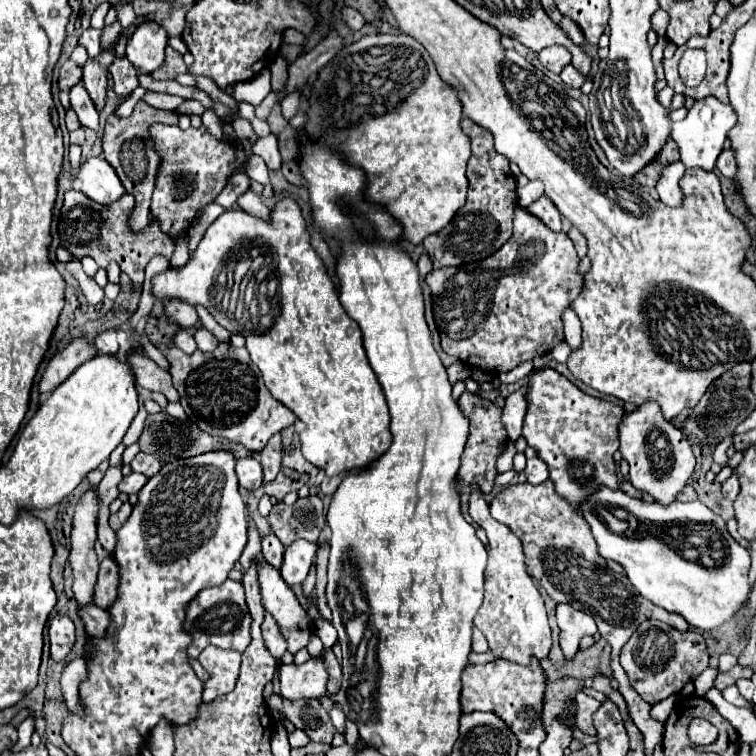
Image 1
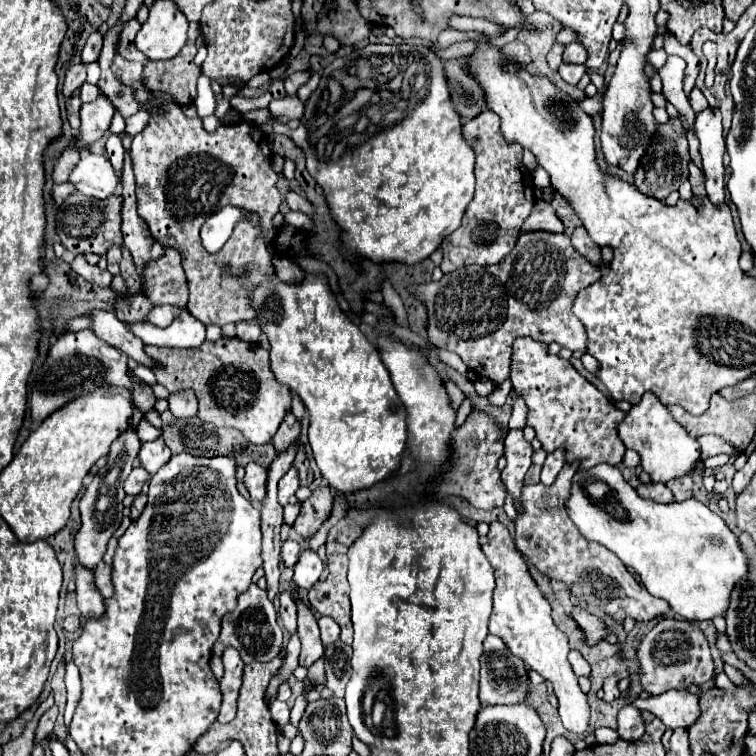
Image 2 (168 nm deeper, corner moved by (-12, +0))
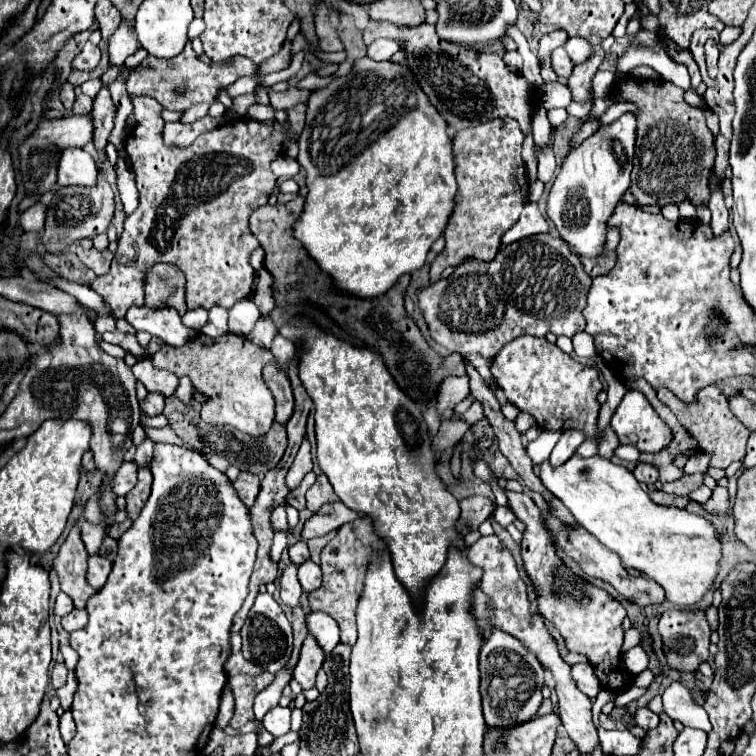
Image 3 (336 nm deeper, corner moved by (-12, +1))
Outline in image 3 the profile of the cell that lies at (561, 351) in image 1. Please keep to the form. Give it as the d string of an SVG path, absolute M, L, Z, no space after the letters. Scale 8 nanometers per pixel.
M580 332L572 338L574 344L574 354L580 358L594 358L596 356L596 348L594 348L594 338L586 332Z

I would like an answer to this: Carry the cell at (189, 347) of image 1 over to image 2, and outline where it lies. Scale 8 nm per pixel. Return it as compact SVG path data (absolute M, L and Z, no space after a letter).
M188 311L180 313L174 323L166 329L160 329L152 323L134 323L132 333L140 337L146 345L156 347L180 347L180 349L196 349L206 341L204 325L196 321Z

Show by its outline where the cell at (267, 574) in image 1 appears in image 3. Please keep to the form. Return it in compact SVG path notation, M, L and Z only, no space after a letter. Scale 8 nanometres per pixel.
M308 634L300 650L300 660L294 668L294 680L298 680L304 690L314 688L316 674L322 668L322 662L324 662L324 650L320 650L318 642Z

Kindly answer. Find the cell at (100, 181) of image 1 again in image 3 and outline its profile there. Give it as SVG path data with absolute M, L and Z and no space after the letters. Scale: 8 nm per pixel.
M64 148L58 162L58 186L94 186L98 176L96 160L82 148Z

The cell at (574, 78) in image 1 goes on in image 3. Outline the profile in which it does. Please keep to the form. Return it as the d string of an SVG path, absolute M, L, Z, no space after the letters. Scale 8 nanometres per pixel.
M556 48L556 50L552 52L552 68L554 68L554 72L558 74L560 80L568 80L568 78L570 78L574 64L572 64L572 60L568 58L568 54L566 54L564 48Z

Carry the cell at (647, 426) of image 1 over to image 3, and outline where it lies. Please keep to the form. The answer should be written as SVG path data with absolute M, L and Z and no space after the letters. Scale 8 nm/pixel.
M638 390L624 394L610 424L620 444L632 444L640 452L658 452L672 442L670 428Z

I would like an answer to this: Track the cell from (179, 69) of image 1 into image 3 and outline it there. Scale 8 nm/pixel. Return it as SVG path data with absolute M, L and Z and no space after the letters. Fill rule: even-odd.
M188 40L184 50L170 60L160 60L160 58L148 56L136 70L130 72L130 76L126 80L126 88L128 88L130 96L152 96L164 108L174 110L174 112L184 112L186 108L190 108L192 104L198 104L198 102L212 104L218 96L218 90L232 84L240 76L256 76L256 64L248 58L232 58L232 64L222 66L222 68L204 64L202 60L198 60L198 56L194 54L191 42ZM178 84L186 84L184 96L174 94L174 86L178 86Z

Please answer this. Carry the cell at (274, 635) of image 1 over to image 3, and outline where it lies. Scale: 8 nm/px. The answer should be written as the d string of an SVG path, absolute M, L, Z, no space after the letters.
M290 562L280 574L280 598L286 606L294 608L300 602L300 594L302 594L302 586L296 578L296 564Z

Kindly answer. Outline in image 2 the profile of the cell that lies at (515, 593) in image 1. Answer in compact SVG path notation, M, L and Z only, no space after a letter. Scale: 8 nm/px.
M490 523L488 533L488 545L482 545L482 551L486 553L488 561L494 567L496 575L496 589L494 589L494 611L490 615L490 633L498 635L506 647L526 663L526 667L540 673L546 681L552 683L554 693L558 697L558 711L564 727L574 733L584 733L588 729L588 701L586 695L580 691L576 675L568 663L568 635L564 631L558 631L554 619L552 619L552 605L538 589L536 581L532 579L526 561L522 559L520 551L514 545L514 539L510 531L500 523Z

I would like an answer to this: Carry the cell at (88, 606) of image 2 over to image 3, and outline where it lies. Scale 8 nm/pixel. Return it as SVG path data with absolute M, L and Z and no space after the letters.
M72 526L66 542L60 546L54 558L54 570L60 578L62 592L66 592L72 598L74 608L84 608L86 600L96 592L86 582L86 562L88 552L80 538L80 528Z

